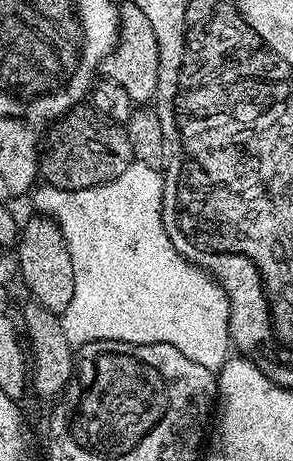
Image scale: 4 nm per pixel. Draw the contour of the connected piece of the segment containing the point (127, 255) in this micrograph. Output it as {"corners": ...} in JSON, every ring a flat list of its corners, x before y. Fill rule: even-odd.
{"corners":[[133,162,121,174,117,174,117,178,113,178,104,184,89,186,85,190,70,192,69,190,55,188,48,183,34,189,34,211,39,214,46,214,55,221,55,225,61,230,61,234,69,246,69,254,73,258,73,302,69,302,69,306,61,314,63,333,67,341,73,346,82,346,88,340,120,340,130,344,177,346,177,350,181,350,181,354,185,354,185,358,189,358,193,362,201,362,201,366,206,368,218,370,228,360,229,353,233,348,231,331,229,330,229,318,231,317,229,298,225,289,214,278,202,272,197,265,188,262,181,254,177,254,173,242,169,242,169,234,165,234,165,222,163,221,163,177,164,173,160,169,148,164]]}

